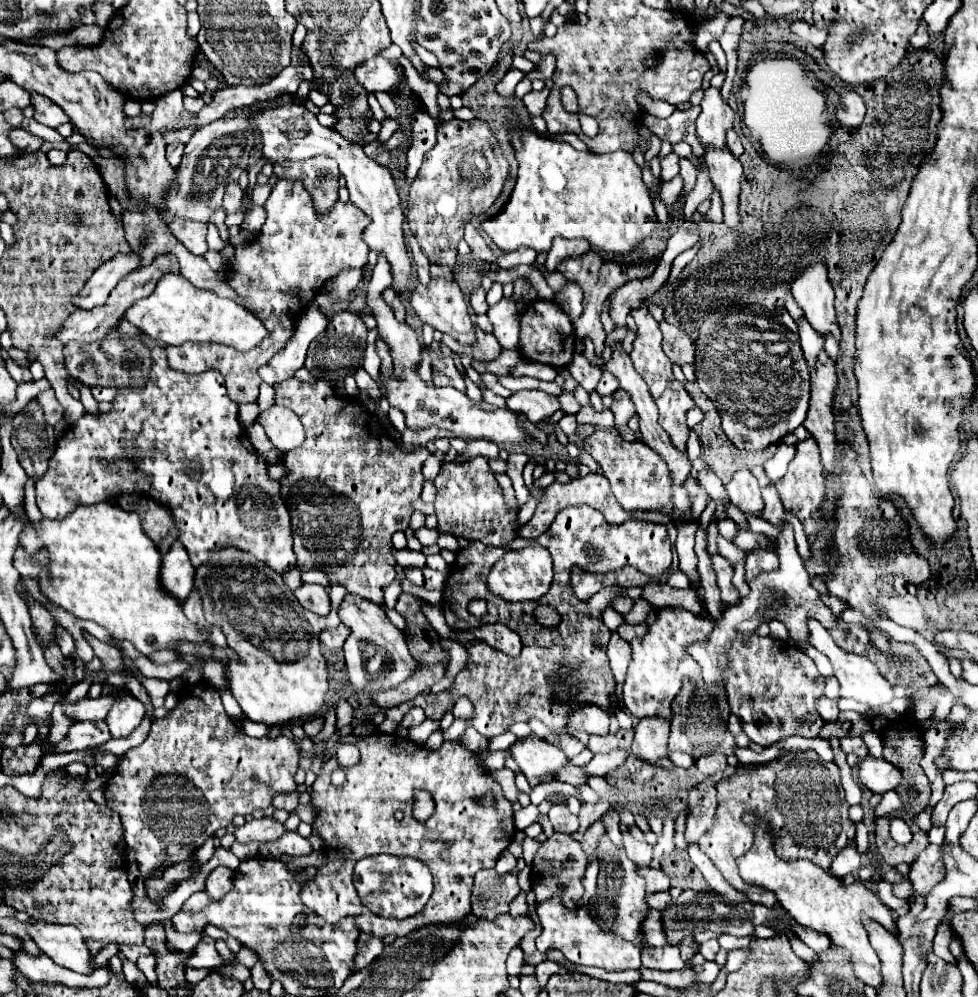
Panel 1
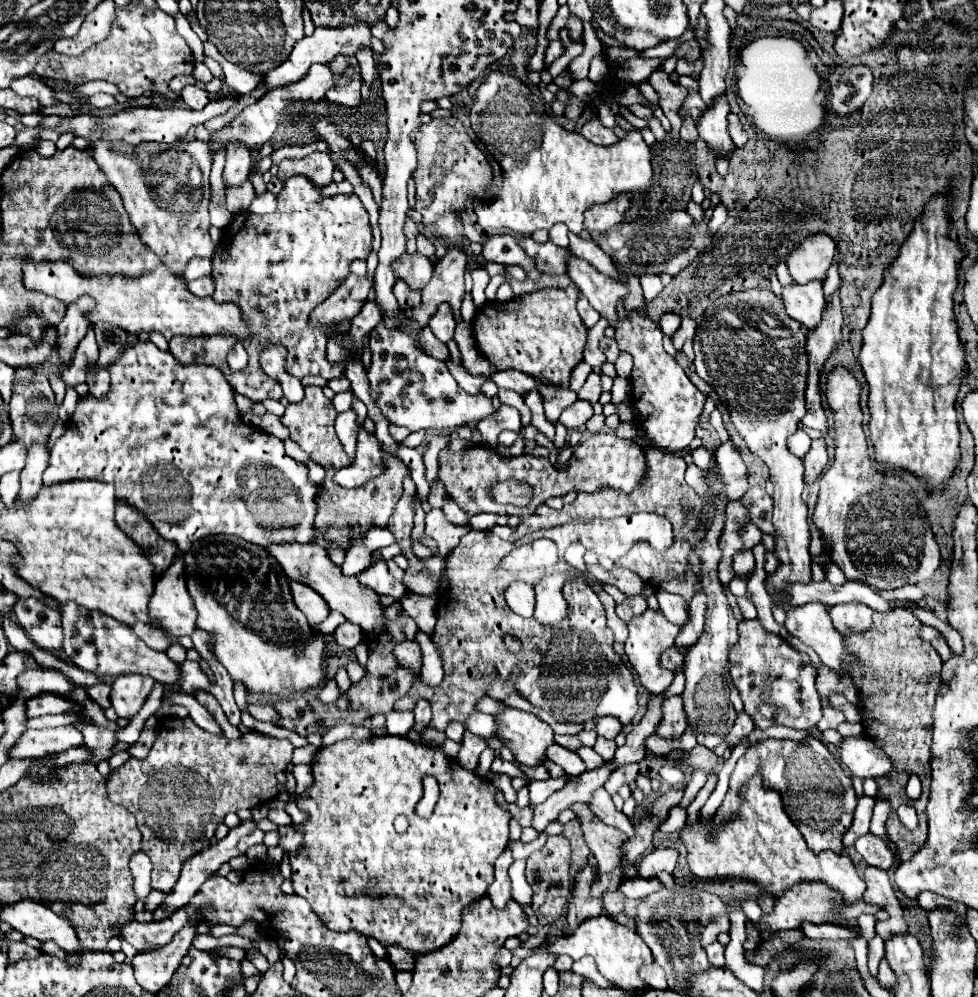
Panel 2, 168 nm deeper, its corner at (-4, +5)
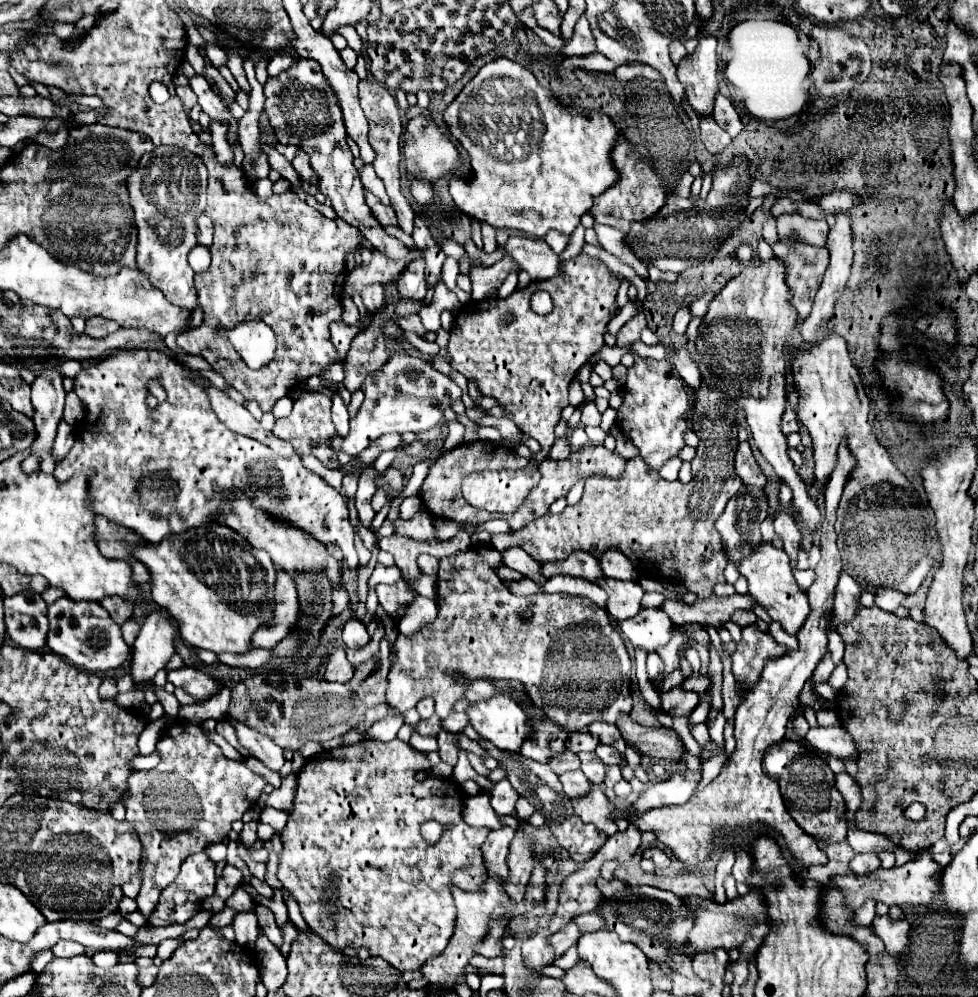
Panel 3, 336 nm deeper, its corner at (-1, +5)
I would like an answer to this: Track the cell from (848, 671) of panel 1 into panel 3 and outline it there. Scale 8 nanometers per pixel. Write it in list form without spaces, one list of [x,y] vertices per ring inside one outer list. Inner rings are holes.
[[[761,540],[757,546],[751,548],[749,556],[745,556],[745,558],[741,558],[737,562],[737,570],[739,570],[741,576],[747,578],[747,582],[749,582],[749,594],[753,596],[753,600],[759,606],[763,606],[773,620],[781,622],[783,628],[791,636],[797,634],[799,628],[803,626],[803,618],[807,618],[807,614],[809,614],[809,604],[807,604],[805,592],[795,582],[791,560],[785,554],[785,550],[777,548],[773,542]]]

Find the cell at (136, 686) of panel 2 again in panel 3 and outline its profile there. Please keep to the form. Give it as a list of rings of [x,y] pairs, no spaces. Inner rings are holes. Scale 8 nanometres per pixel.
[[[157,608],[151,616],[147,616],[133,644],[131,676],[135,682],[147,682],[165,668],[169,658],[175,654],[175,634],[177,628],[171,624],[171,618],[163,608]]]

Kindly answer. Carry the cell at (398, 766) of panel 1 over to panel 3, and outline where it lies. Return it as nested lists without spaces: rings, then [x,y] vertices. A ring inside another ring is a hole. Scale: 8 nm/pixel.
[[[361,740],[353,746],[341,746],[335,750],[325,750],[319,756],[313,756],[305,768],[299,772],[299,786],[295,792],[295,806],[293,806],[293,814],[281,834],[281,842],[283,842],[283,850],[279,852],[279,870],[277,870],[277,878],[283,884],[285,890],[289,890],[289,894],[297,900],[301,914],[305,918],[305,922],[309,924],[309,928],[321,936],[333,950],[343,950],[343,948],[365,948],[371,956],[379,956],[385,962],[389,962],[393,968],[401,970],[401,972],[411,972],[411,970],[419,970],[427,958],[433,958],[437,954],[441,954],[453,934],[453,926],[455,926],[455,906],[453,906],[453,896],[451,896],[451,886],[459,886],[463,890],[475,892],[483,886],[485,878],[487,878],[487,870],[483,866],[483,852],[481,852],[481,844],[485,842],[489,828],[473,828],[469,824],[465,824],[463,820],[463,796],[459,794],[459,786],[457,784],[449,784],[451,780],[439,780],[439,778],[427,778],[425,782],[417,782],[415,780],[415,772],[417,770],[427,770],[429,762],[427,758],[417,752],[415,748],[411,748],[409,744],[401,742],[401,740],[391,740],[391,742],[377,742],[377,740]],[[425,820],[437,820],[445,826],[445,834],[443,838],[435,844],[429,846],[419,828]],[[399,822],[405,824],[405,828],[399,828]]]

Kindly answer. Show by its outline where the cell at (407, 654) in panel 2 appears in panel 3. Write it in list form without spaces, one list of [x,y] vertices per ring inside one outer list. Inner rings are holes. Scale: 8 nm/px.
[[[475,548],[471,552],[457,552],[439,562],[437,573],[437,618],[423,626],[411,636],[399,634],[397,640],[397,662],[391,666],[389,684],[387,684],[387,702],[399,712],[415,708],[415,704],[429,696],[435,700],[435,712],[439,718],[447,718],[453,712],[453,704],[463,698],[467,686],[453,682],[447,674],[449,670],[459,670],[467,678],[505,678],[519,680],[525,684],[527,694],[535,704],[541,706],[545,718],[559,724],[561,728],[573,732],[583,730],[591,722],[615,722],[621,714],[631,712],[631,658],[625,650],[621,634],[613,628],[609,614],[595,606],[591,600],[563,598],[562,594],[540,593],[533,596],[513,596],[495,576],[493,564],[501,564],[501,552],[495,548]],[[525,608],[533,608],[535,616],[531,622],[521,622],[517,614]]]

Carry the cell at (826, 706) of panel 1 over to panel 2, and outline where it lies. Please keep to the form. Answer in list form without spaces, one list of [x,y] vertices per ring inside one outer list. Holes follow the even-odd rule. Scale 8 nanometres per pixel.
[[[822,666],[818,668],[818,678],[816,678],[816,688],[820,692],[820,698],[828,698],[832,692],[844,692],[848,686],[852,684],[850,678],[844,678],[840,680],[836,672],[832,672],[830,668]]]

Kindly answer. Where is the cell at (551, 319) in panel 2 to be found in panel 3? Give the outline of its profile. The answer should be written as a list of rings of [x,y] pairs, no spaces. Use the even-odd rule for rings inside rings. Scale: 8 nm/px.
[[[577,254],[575,258],[567,260],[561,264],[559,276],[553,276],[549,280],[539,280],[531,282],[525,288],[519,288],[513,292],[509,298],[489,298],[481,302],[467,302],[465,306],[459,308],[451,336],[449,336],[449,346],[447,354],[451,358],[451,366],[461,372],[467,380],[475,380],[481,396],[495,398],[501,408],[509,414],[509,418],[517,424],[517,428],[529,436],[533,436],[539,444],[541,450],[529,458],[529,464],[523,468],[523,472],[529,476],[529,480],[539,478],[539,468],[541,460],[547,458],[549,448],[555,442],[555,426],[561,420],[561,410],[569,404],[567,400],[567,386],[575,378],[577,370],[589,362],[589,358],[599,352],[605,346],[605,334],[607,334],[607,324],[619,314],[619,306],[615,302],[619,290],[619,278],[607,270],[603,262],[597,258],[591,258],[587,254]],[[537,290],[545,290],[553,298],[553,310],[545,316],[539,316],[531,310],[531,294]],[[511,310],[515,314],[515,320],[509,326],[501,326],[501,316]]]

